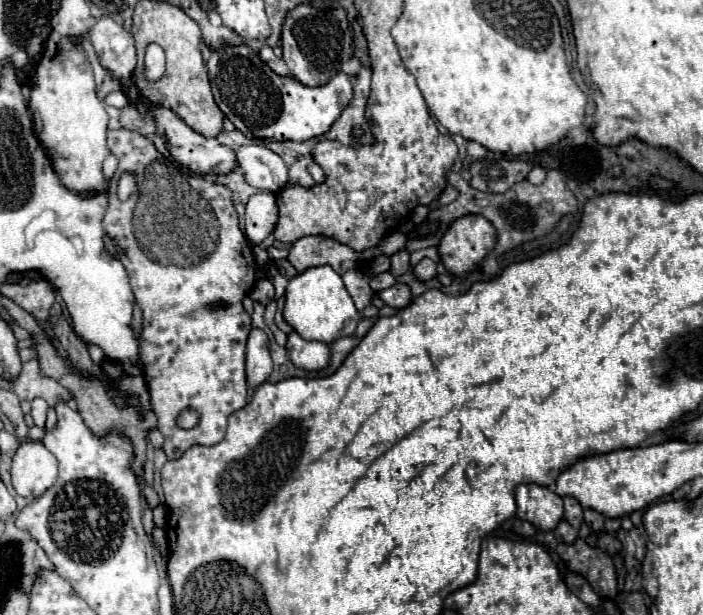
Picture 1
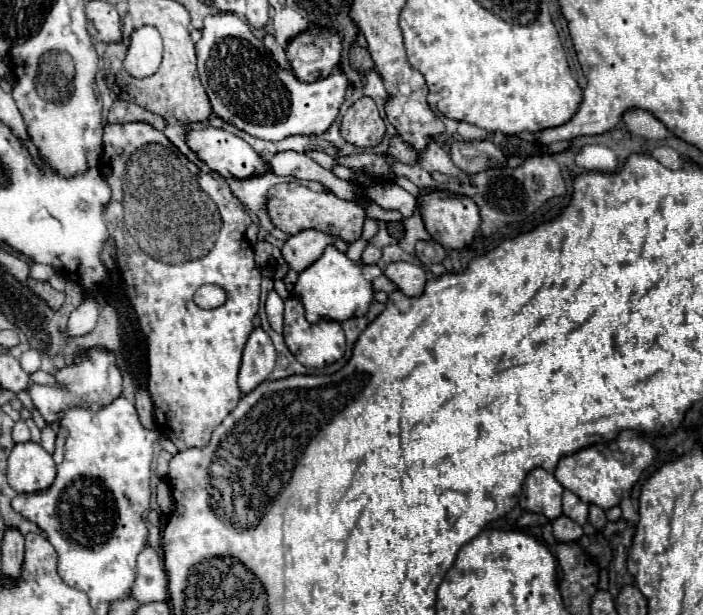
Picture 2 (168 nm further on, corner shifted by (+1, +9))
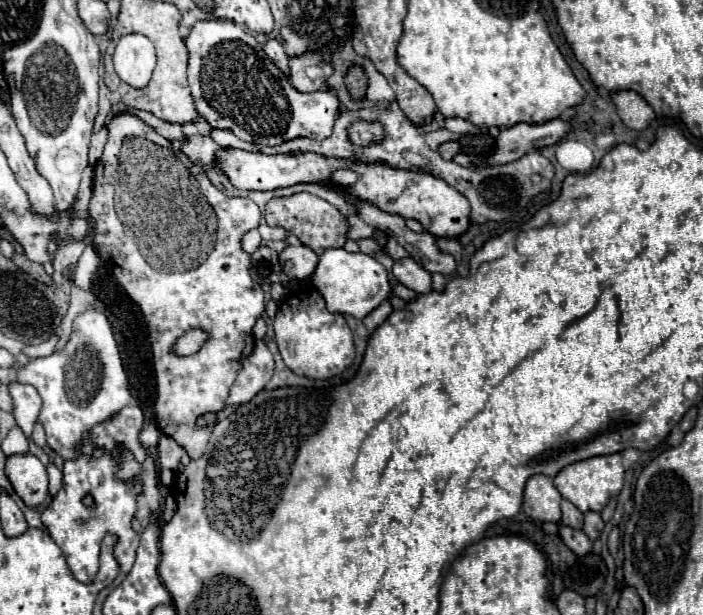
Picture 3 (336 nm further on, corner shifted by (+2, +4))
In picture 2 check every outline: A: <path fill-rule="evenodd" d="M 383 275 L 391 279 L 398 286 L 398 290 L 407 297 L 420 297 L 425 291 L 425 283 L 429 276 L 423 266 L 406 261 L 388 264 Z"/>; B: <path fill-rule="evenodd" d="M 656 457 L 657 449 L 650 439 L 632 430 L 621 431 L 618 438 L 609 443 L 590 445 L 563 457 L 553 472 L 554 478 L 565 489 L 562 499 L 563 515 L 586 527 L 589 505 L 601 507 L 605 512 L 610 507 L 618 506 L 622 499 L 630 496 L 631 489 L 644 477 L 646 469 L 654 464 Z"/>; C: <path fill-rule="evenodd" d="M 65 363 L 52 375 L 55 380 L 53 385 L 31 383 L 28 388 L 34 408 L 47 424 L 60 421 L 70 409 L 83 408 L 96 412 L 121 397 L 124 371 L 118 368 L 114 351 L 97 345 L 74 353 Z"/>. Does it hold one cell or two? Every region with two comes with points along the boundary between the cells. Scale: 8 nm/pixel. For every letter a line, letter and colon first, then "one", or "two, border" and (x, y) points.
A: one
B: two, border (565, 490), (567, 488), (571, 490), (588, 505)
C: one

